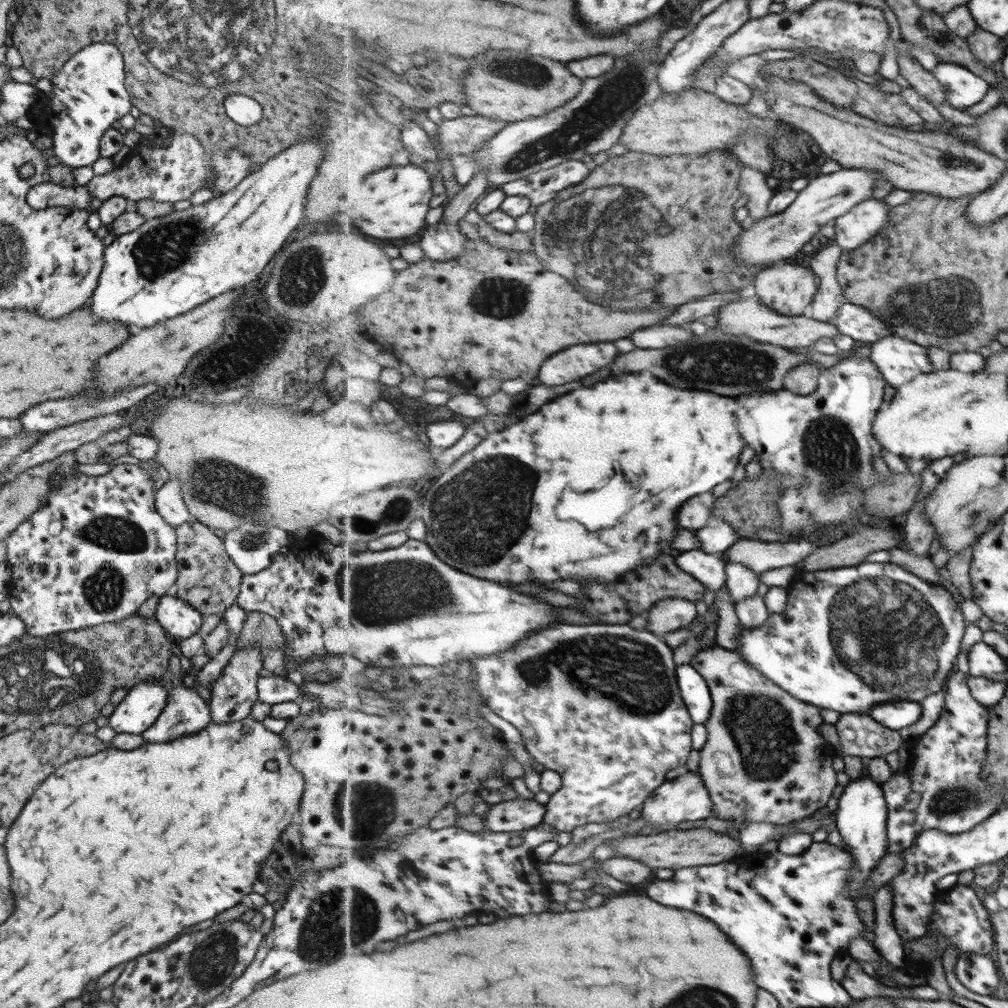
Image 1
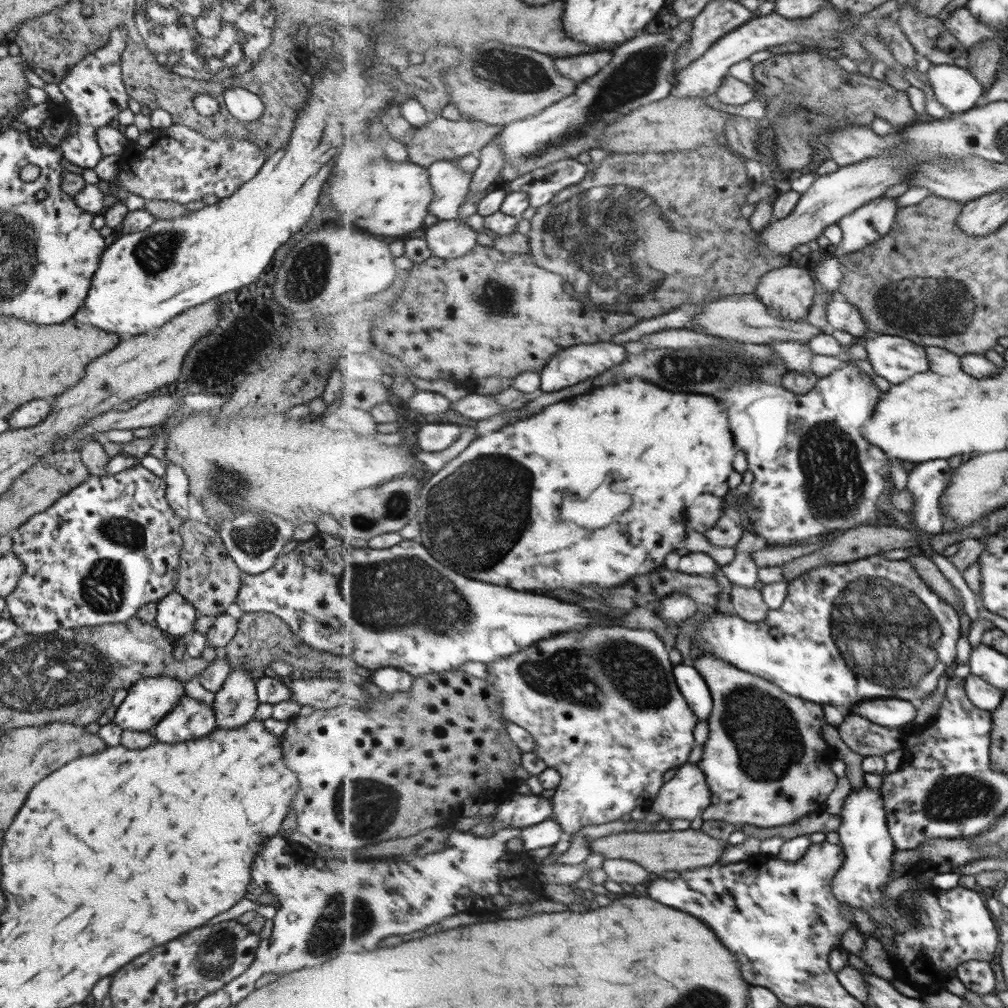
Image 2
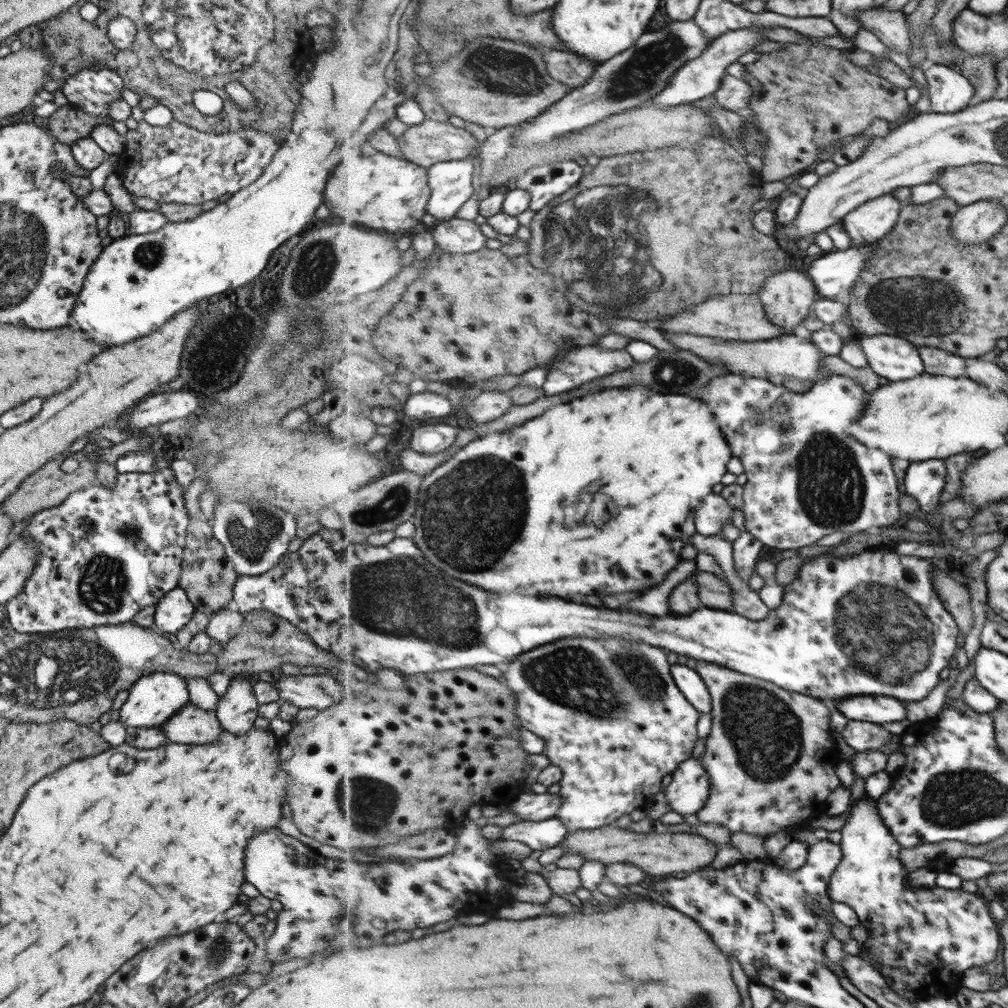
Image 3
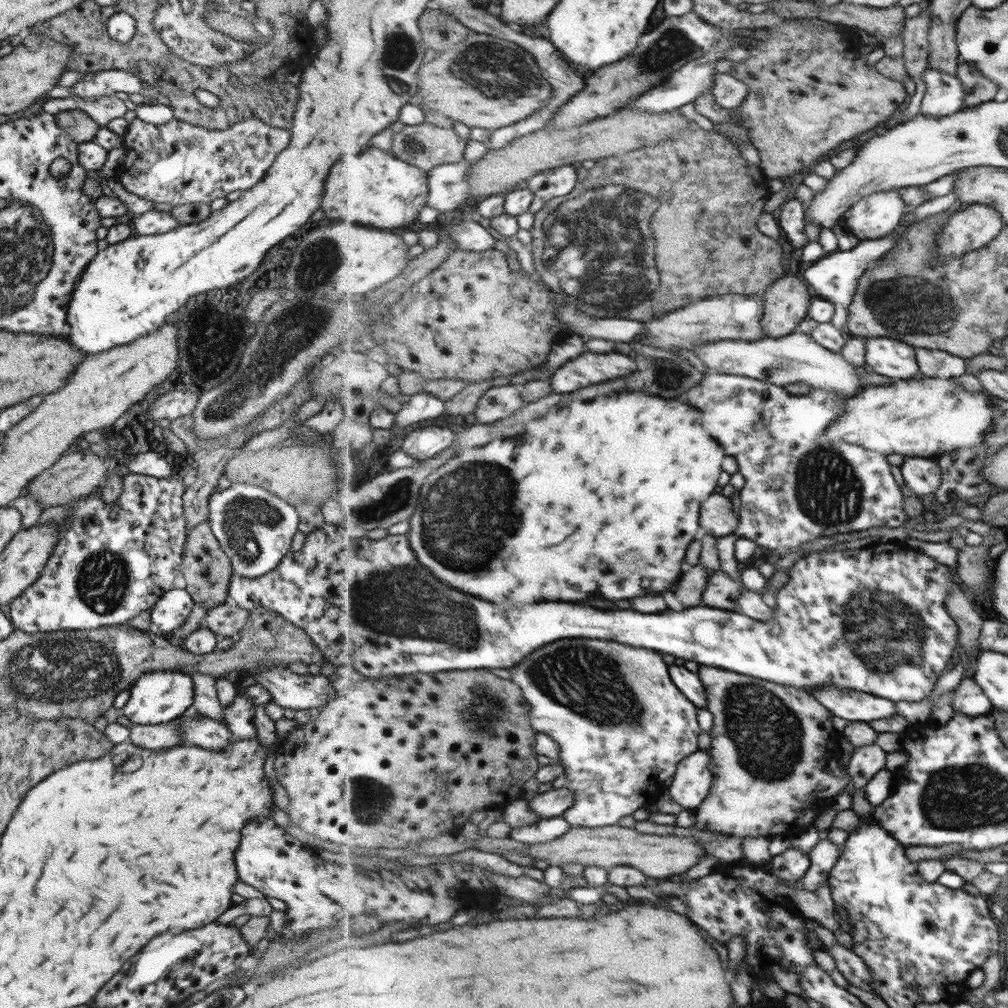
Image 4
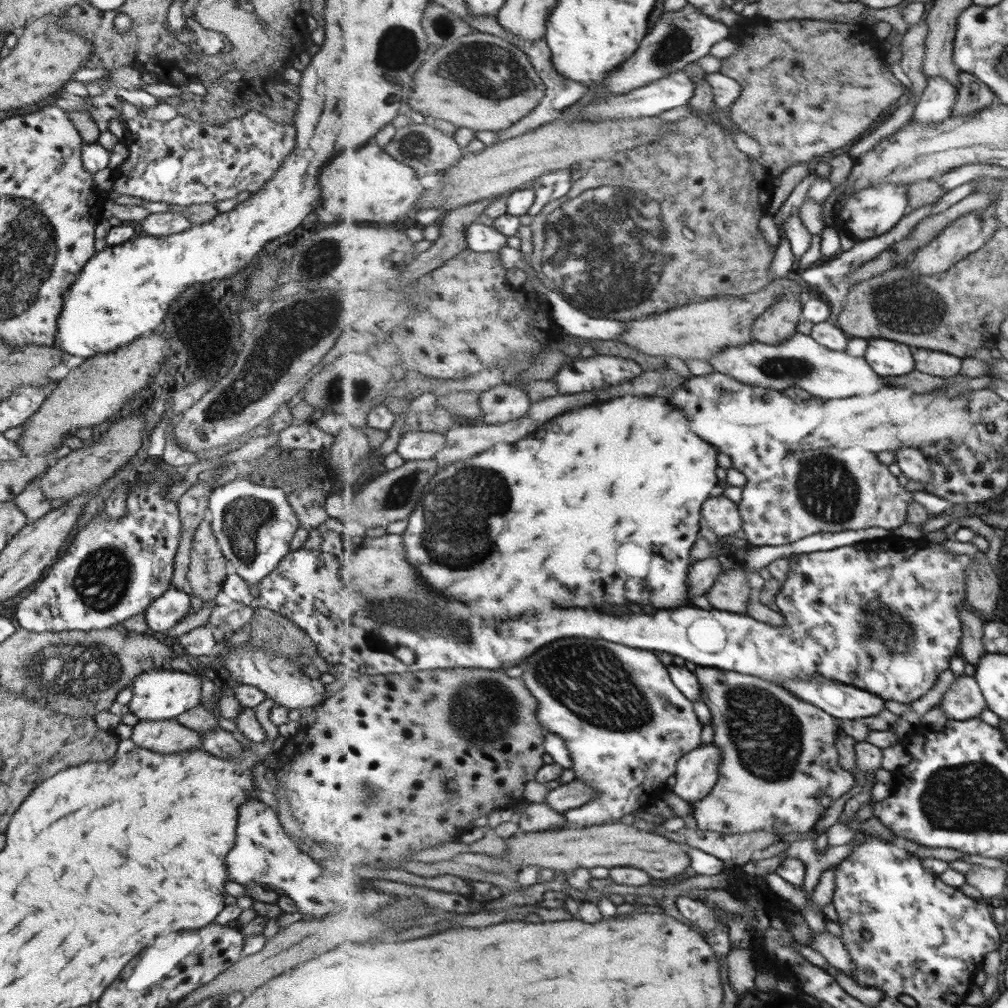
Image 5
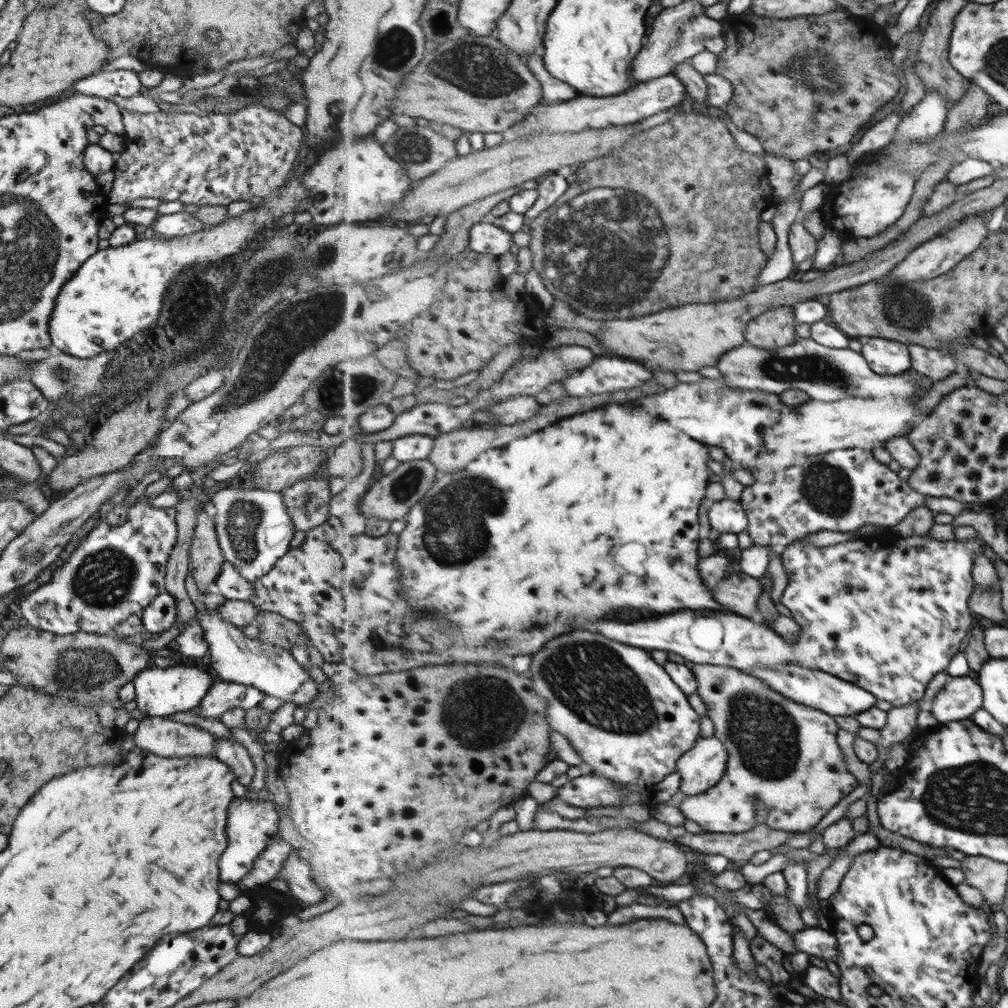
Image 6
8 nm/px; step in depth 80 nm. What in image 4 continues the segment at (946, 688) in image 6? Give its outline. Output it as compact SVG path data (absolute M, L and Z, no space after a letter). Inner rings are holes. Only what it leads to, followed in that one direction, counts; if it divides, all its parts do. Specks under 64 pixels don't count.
M964 677L955 689L952 706L955 713L975 716L987 715L995 709L994 702L973 677Z

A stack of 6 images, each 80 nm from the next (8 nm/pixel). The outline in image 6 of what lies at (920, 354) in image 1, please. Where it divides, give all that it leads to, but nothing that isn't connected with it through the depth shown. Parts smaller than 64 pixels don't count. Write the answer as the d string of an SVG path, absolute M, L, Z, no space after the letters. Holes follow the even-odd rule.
M878 337L863 339L862 356L879 374L903 374L912 369L909 345Z

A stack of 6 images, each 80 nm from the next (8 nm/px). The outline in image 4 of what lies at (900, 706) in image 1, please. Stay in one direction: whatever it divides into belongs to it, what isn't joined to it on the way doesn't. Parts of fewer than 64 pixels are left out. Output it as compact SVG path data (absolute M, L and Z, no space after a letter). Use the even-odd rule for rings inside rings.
M826 686L809 690L835 716L850 721L871 722L879 718L887 718L897 714L897 704L888 698L857 690L843 690L836 686Z

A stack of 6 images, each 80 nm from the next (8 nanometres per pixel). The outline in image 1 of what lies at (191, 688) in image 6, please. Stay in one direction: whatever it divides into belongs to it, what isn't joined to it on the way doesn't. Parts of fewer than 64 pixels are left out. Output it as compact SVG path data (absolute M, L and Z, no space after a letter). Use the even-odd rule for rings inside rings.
M156 680L135 683L121 702L107 717L106 726L113 732L139 734L153 724L166 701L169 685L159 685Z

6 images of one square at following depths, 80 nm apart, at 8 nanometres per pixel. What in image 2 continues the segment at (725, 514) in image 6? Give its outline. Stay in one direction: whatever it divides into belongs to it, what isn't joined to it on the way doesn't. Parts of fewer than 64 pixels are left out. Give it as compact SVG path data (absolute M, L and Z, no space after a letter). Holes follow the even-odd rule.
M711 493L702 494L688 508L688 526L697 532L707 532L709 528L713 528L719 520L719 516L723 516L725 512L723 497L719 498Z

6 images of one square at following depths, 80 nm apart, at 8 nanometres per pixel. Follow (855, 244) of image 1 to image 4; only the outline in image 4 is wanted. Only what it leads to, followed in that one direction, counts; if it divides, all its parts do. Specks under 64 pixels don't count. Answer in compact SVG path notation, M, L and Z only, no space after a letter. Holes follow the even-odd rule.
M901 191L876 192L848 210L847 230L859 241L881 239L902 224L909 209Z

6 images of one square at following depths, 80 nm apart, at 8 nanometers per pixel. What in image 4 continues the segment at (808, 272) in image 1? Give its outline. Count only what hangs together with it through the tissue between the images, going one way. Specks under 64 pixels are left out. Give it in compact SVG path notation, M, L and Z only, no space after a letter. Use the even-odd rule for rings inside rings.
M784 275L777 279L763 295L765 310L761 326L765 337L783 338L796 333L808 317L816 297L804 279Z

